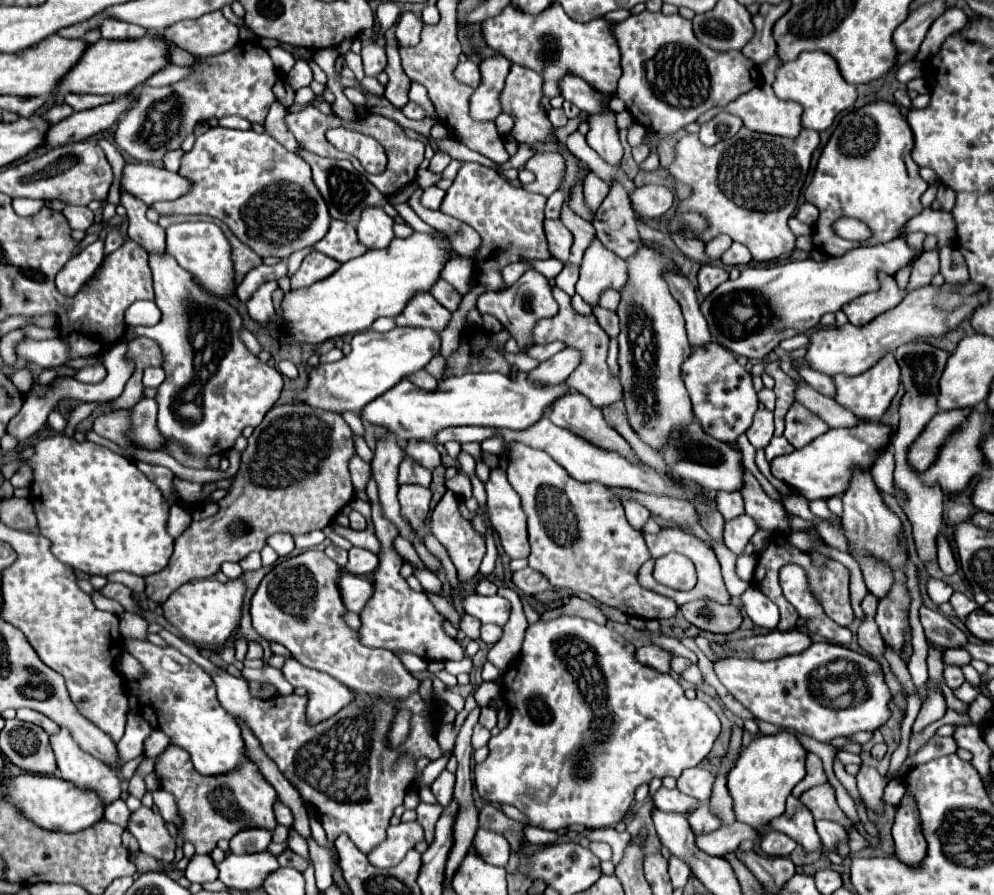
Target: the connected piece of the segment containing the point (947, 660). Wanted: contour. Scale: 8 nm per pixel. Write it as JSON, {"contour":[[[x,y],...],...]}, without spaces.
{"contour":[[[947,649],[943,653],[943,663],[945,665],[957,665],[963,667],[967,663],[971,663],[971,655],[965,649]]]}

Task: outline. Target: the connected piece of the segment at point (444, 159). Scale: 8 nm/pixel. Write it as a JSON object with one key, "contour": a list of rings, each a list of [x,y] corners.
{"contour":[[[437,149],[435,155],[433,155],[433,159],[431,159],[431,163],[429,163],[429,169],[431,169],[433,173],[441,173],[449,163],[451,163],[451,157],[449,157],[445,151]]]}

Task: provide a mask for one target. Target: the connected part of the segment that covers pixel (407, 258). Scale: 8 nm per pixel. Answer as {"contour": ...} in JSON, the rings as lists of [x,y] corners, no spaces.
{"contour":[[[413,233],[405,239],[393,239],[385,251],[367,251],[343,263],[333,277],[313,283],[313,287],[289,291],[283,299],[287,339],[319,345],[331,337],[367,331],[379,317],[397,317],[413,295],[431,291],[451,253],[453,247],[445,233]]]}

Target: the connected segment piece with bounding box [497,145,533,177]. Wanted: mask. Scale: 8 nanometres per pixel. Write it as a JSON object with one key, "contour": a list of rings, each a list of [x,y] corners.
{"contour":[[[519,145],[519,151],[517,151],[517,155],[515,157],[511,157],[506,163],[502,164],[498,169],[498,173],[503,176],[503,171],[515,167],[515,169],[519,169],[519,167],[523,167],[529,159],[531,159],[531,155],[533,155],[533,151],[529,149],[529,147],[525,147],[525,145]]]}

